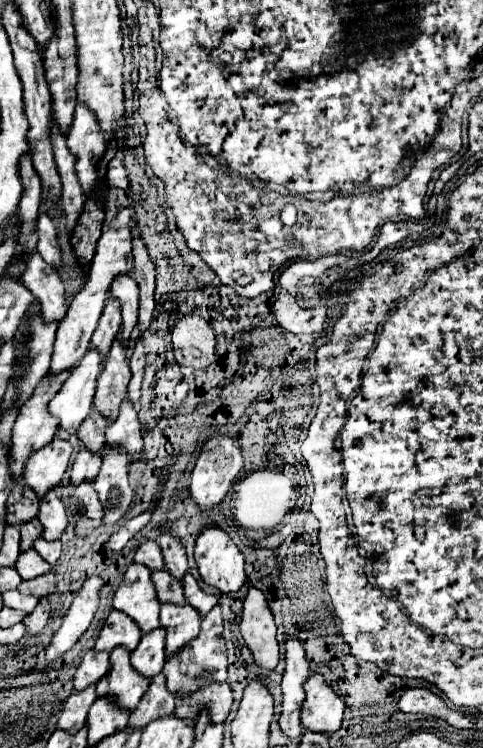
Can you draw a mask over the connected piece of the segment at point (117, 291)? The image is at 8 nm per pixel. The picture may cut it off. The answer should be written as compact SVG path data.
M131 276L115 278L111 286L111 296L119 300L119 308L123 314L123 330L121 330L121 342L127 346L129 334L133 326L137 324L137 310L139 310L139 288L135 286L135 280Z

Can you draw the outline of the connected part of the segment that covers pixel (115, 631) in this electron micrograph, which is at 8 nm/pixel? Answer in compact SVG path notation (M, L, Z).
M113 610L109 614L103 630L99 632L99 638L95 642L95 650L97 652L111 652L113 648L123 646L131 652L139 644L139 638L141 638L139 628L131 622L131 618Z

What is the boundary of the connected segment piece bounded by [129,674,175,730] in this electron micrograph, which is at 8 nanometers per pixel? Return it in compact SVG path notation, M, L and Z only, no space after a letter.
M157 674L155 678L151 678L151 686L147 694L141 698L139 706L131 712L129 724L135 730L143 730L149 722L173 714L175 714L175 698L167 690L163 674Z

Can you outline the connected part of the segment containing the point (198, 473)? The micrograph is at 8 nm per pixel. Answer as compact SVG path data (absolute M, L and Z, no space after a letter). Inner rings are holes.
M219 434L215 438L207 440L207 444L203 446L199 460L193 468L193 478L191 478L191 486L189 486L189 492L191 492L191 498L195 500L195 504L201 510L211 510L217 504L221 504L241 468L243 468L243 456L241 456L239 442L235 438L231 438L227 434Z

